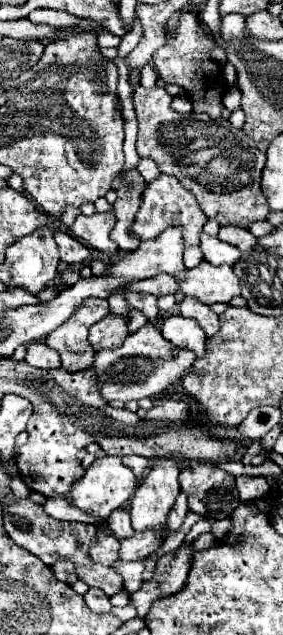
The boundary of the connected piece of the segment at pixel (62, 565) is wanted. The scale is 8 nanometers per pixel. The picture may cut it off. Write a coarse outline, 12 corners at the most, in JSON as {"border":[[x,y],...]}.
{"border":[[67,560],[51,566],[59,582],[75,584],[75,566]]}

